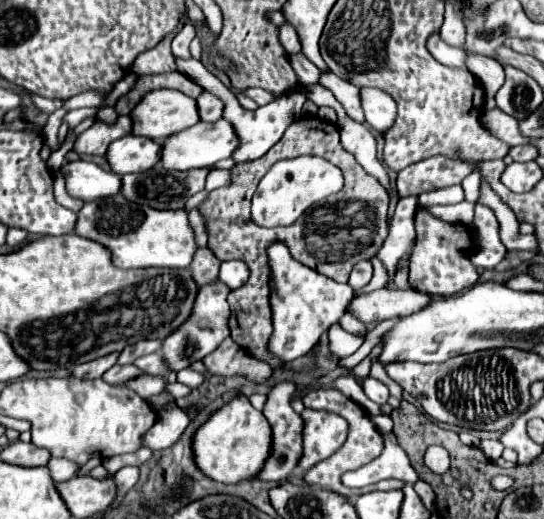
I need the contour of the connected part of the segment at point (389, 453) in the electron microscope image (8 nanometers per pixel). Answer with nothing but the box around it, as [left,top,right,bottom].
[344,433,418,487]

